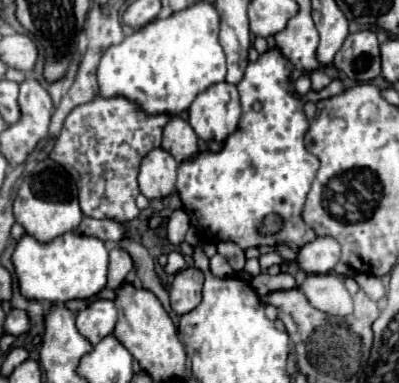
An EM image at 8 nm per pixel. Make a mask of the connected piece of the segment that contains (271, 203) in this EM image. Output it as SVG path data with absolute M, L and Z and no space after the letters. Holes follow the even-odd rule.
M271 49L259 57L259 61L249 63L243 81L237 85L241 95L241 107L245 119L241 125L225 139L220 152L200 151L194 161L185 161L179 165L177 191L183 199L183 209L187 211L191 225L199 231L205 241L233 241L241 249L261 247L261 245L277 245L285 243L293 251L317 239L315 231L305 225L301 219L301 209L305 197L311 189L311 183L319 169L319 159L309 153L303 145L303 137L309 129L309 121L303 113L303 103L293 97L293 83L289 79L289 69L285 67L285 57L279 49ZM261 103L261 109L255 111L253 105ZM267 213L279 213L285 221L283 229L275 235L259 235L261 221Z

